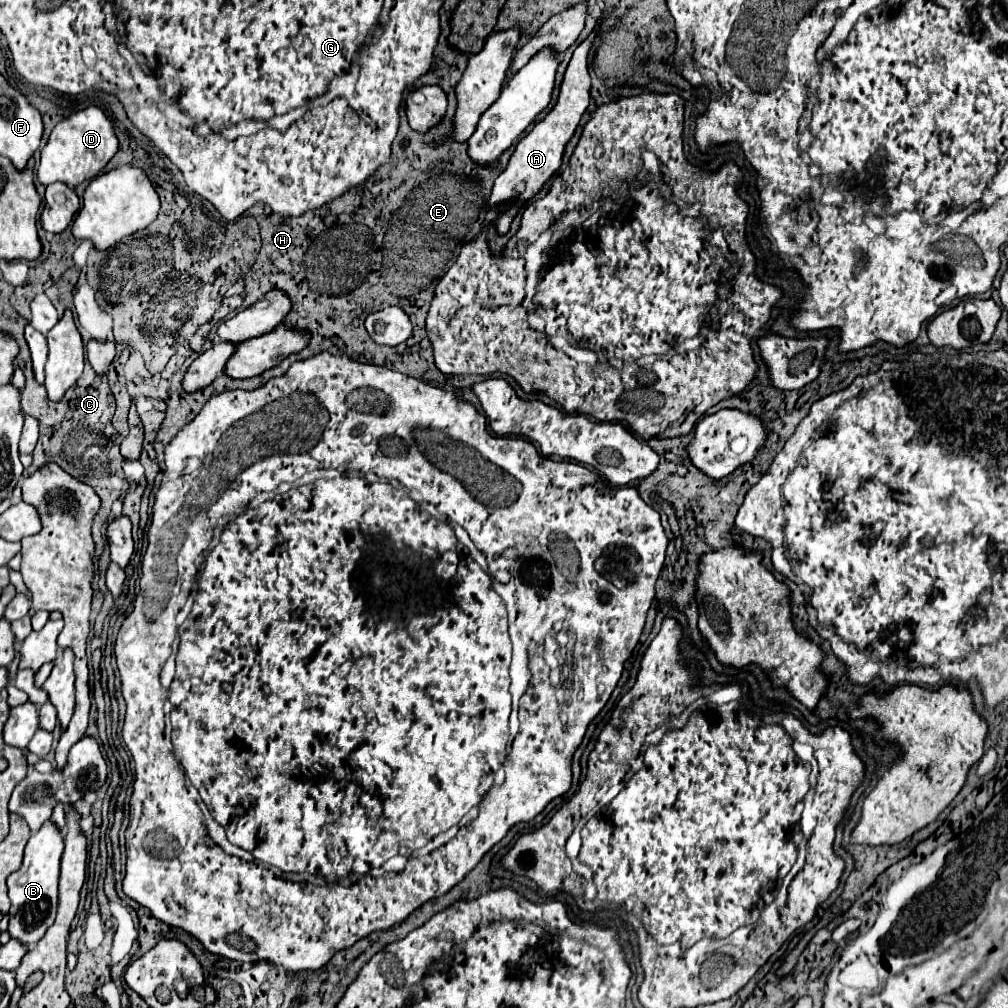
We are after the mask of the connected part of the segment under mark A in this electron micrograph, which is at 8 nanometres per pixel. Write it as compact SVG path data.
M600 23L594 27L594 31L576 47L572 59L570 59L570 65L564 73L564 81L562 81L562 87L560 87L560 95L558 95L558 101L554 105L554 109L544 117L544 121L536 123L534 129L516 145L516 151L514 155L510 157L508 161L508 167L498 175L496 183L494 183L494 189L492 189L492 195L490 195L490 205L496 205L496 203L502 203L502 201L508 201L512 197L518 197L518 205L514 205L512 209L506 209L504 215L500 215L500 219L496 221L496 227L498 227L498 233L506 233L510 229L510 223L514 219L514 215L518 213L518 207L530 199L532 195L536 195L544 183L560 169L560 163L562 163L562 153L564 153L564 145L572 139L580 119L582 119L582 113L586 111L588 103L590 103L590 71L588 71L588 53L590 53L590 47L594 43L594 39L598 37L598 31L600 31Z

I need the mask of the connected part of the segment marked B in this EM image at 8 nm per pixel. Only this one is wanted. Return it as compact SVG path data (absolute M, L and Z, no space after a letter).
M46 821L36 833L32 833L22 867L8 877L8 891L10 891L10 925L8 931L14 939L34 945L44 937L46 929L56 919L56 905L58 905L58 879L60 879L60 861L64 853L64 835L54 821Z

